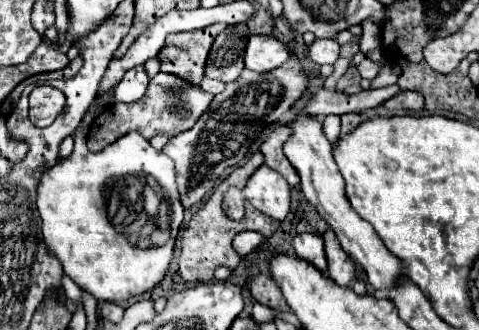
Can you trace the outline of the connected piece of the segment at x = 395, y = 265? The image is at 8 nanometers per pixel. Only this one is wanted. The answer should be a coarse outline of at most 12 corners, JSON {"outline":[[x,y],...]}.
{"outline":[[299,113],[283,151],[305,199],[375,289],[399,261],[353,211],[321,121]]}

